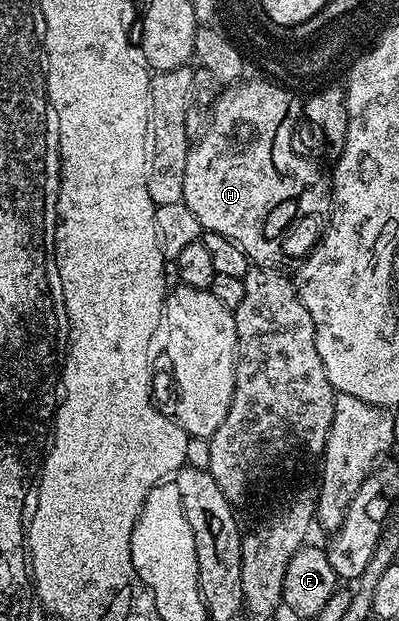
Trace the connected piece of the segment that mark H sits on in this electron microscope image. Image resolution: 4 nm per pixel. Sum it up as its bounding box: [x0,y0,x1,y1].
[184,79,323,267]

